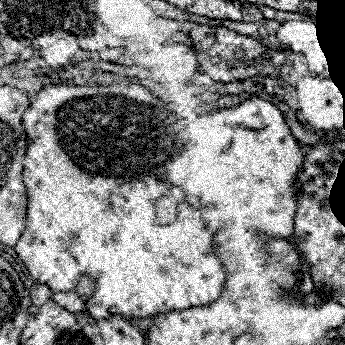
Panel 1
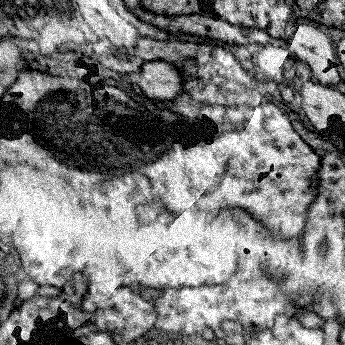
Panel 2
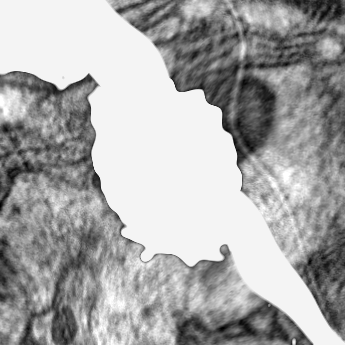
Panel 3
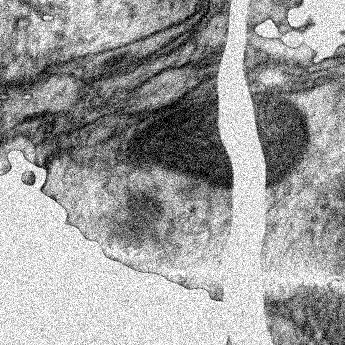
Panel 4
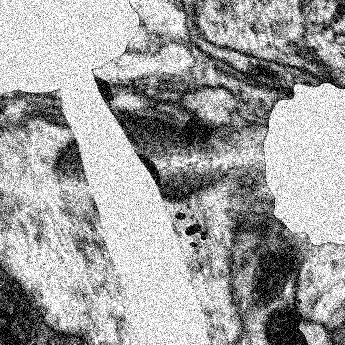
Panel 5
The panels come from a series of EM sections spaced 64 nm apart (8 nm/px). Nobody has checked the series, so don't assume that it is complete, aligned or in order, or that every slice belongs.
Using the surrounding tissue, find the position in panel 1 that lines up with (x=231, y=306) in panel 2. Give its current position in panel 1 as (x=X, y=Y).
(x=224, y=325)

